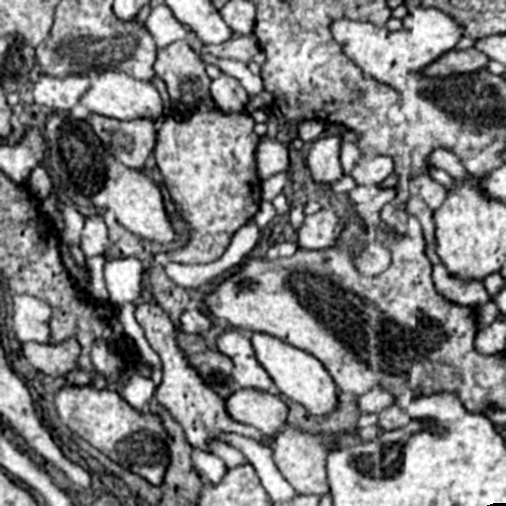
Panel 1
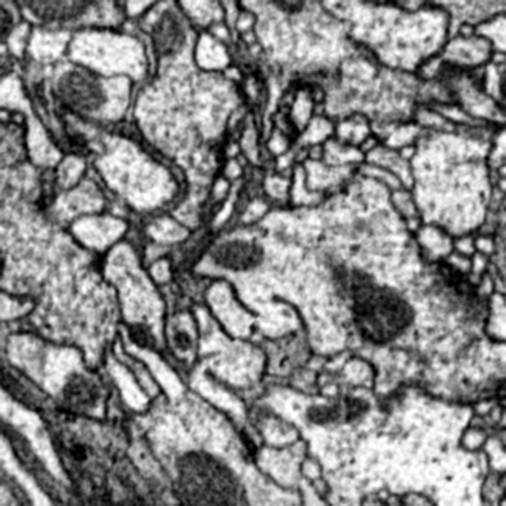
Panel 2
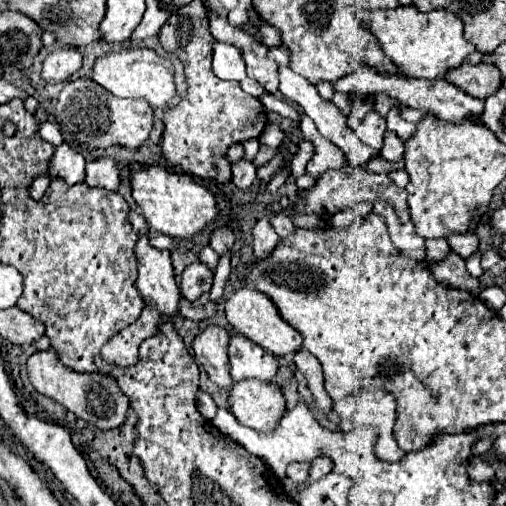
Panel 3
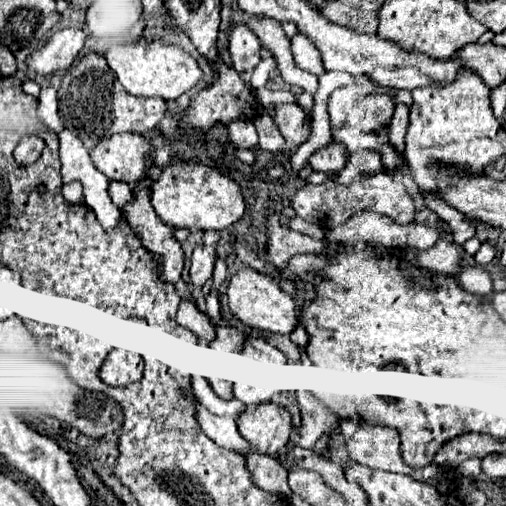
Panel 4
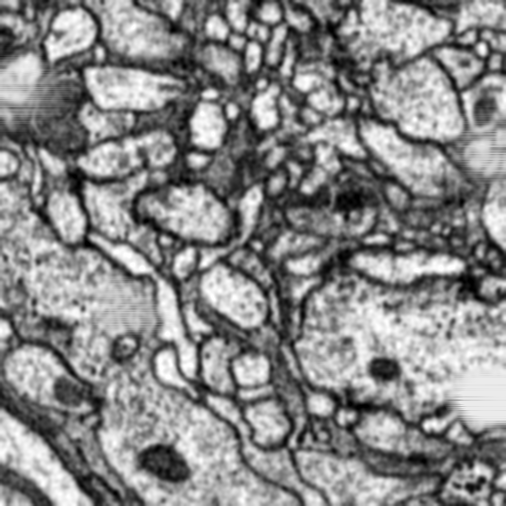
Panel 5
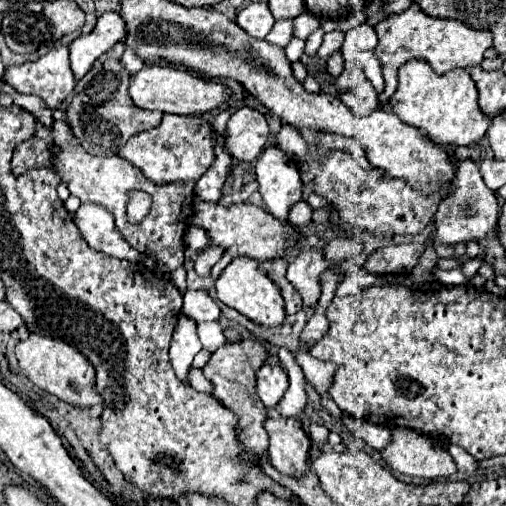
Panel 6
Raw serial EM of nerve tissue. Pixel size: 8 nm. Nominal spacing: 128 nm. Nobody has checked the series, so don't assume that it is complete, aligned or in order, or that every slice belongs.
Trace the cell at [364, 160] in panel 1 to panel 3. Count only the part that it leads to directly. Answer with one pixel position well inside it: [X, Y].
[373, 127]

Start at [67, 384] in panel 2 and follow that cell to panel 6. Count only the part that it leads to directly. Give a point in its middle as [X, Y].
[56, 367]

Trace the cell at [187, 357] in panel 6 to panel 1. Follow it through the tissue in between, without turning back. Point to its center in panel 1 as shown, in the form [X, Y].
[432, 459]

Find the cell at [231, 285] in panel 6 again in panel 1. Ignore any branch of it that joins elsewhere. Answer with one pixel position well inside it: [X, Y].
[301, 376]

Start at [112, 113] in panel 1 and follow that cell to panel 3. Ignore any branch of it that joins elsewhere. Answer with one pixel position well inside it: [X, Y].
[131, 73]

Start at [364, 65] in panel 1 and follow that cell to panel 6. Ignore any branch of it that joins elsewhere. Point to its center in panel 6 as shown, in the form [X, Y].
[446, 44]

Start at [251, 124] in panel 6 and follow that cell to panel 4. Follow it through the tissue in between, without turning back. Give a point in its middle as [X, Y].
[243, 134]

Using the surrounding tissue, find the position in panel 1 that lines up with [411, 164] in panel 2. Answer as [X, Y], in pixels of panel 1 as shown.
[428, 185]

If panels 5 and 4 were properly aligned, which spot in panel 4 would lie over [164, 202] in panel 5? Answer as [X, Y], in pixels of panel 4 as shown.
[192, 193]

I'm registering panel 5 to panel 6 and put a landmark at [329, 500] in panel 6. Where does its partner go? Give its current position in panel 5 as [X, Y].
[320, 489]

